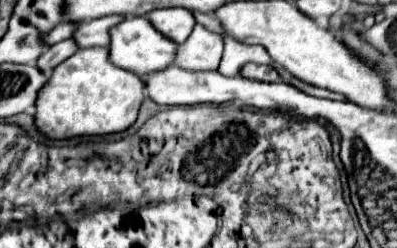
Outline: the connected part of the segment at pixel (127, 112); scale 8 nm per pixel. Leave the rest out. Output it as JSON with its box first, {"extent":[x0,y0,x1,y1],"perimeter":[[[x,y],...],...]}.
{"extent":[35,47,145,139],"perimeter":[[[107,47],[79,49],[73,57],[53,69],[47,85],[37,97],[35,123],[47,139],[69,139],[77,135],[105,135],[127,129],[145,99],[145,83],[139,75],[109,61]]]}

